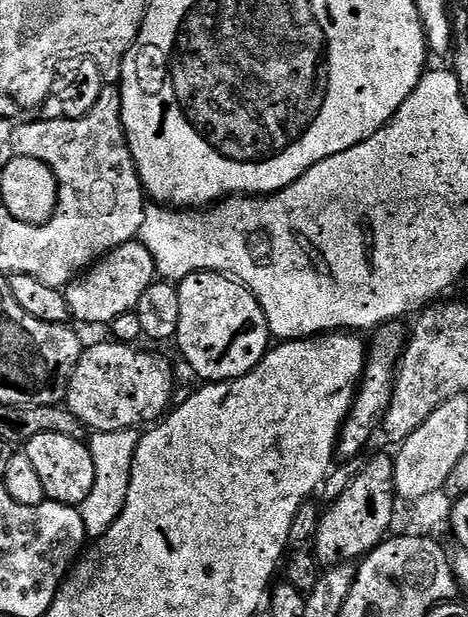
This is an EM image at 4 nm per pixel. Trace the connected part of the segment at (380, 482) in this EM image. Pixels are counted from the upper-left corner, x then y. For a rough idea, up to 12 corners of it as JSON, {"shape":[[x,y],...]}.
{"shape":[[374,455],[318,523],[312,551],[353,564],[391,534],[394,459]]}

